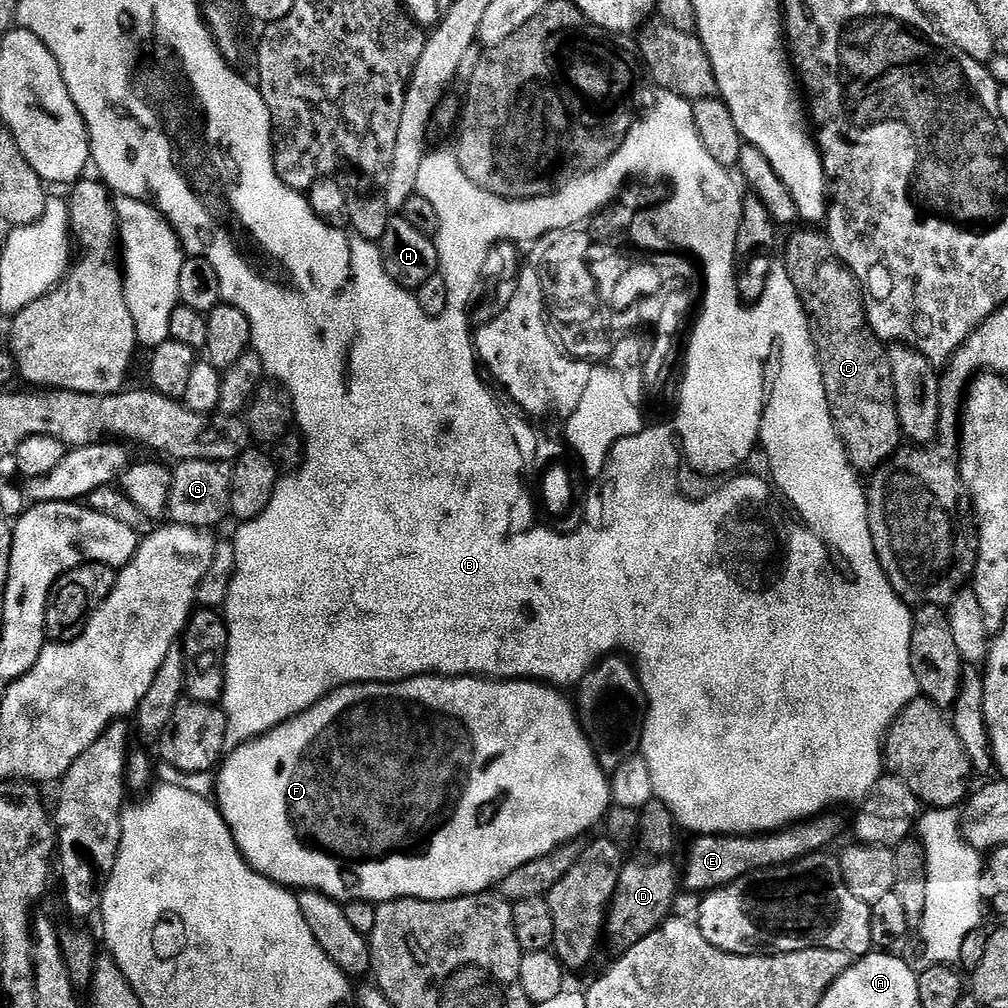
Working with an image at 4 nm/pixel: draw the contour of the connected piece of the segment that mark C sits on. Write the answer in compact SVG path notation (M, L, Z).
M812 226L801 229L789 238L782 263L794 282L804 313L808 315L836 433L857 473L871 474L881 468L902 444L888 348L869 326L860 283L836 257L827 235Z

